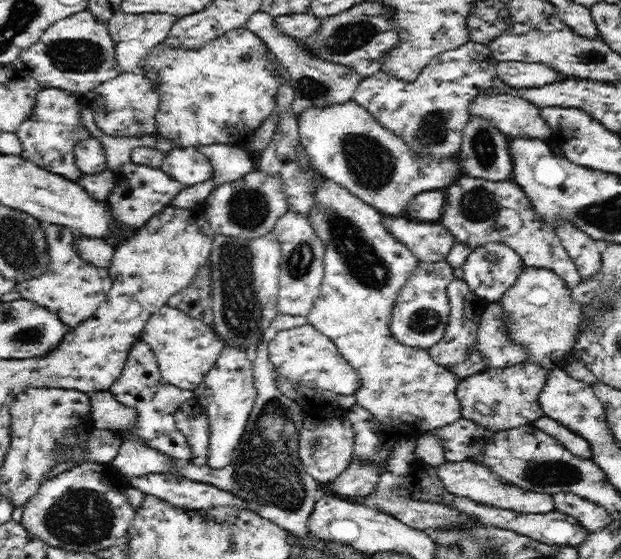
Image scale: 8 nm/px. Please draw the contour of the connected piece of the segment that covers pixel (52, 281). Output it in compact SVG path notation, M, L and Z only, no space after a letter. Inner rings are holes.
M56 224L45 225L44 228L50 244L50 269L42 277L20 283L16 288L22 298L57 313L63 323L76 327L106 301L113 285L110 268L98 266L92 260L84 258L78 250L80 237L70 228Z

